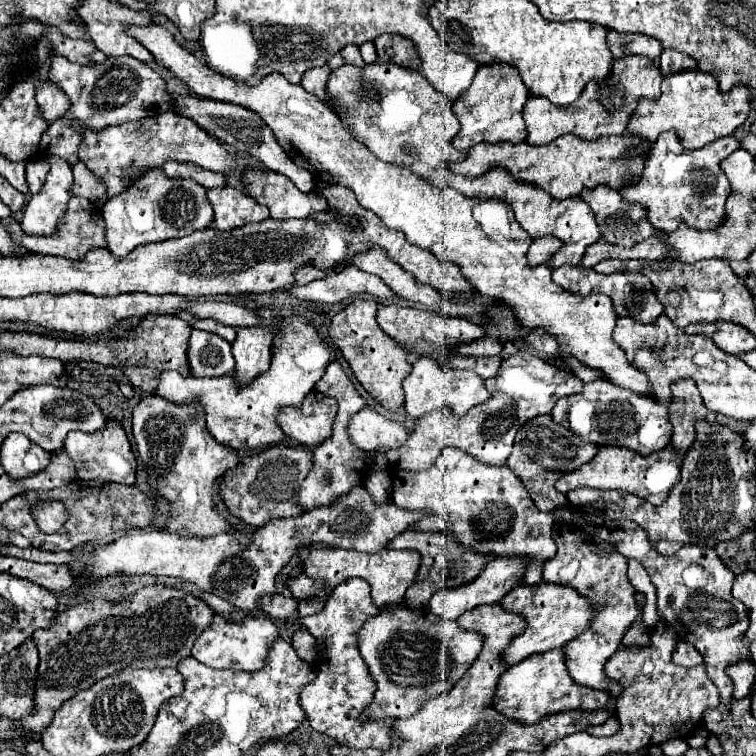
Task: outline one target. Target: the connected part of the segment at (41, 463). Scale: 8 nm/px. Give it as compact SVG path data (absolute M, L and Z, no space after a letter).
M9 434L1 444L1 464L13 478L25 478L47 468L51 454L23 434Z

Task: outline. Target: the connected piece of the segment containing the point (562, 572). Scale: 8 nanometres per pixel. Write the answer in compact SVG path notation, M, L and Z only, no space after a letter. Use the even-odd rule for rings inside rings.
M591 538L591 542L579 540L575 544L569 542L569 546L573 546L569 552L559 550L555 558L549 560L549 564L543 570L543 580L551 584L565 584L575 588L583 598L587 598L595 606L595 618L591 620L589 628L581 636L569 640L561 648L565 654L565 666L569 670L569 676L577 684L609 692L611 700L607 702L605 708L611 714L615 714L615 702L621 696L623 688L617 680L611 680L605 674L603 666L611 658L611 654L619 650L623 636L637 620L637 616L641 616L637 590L629 584L629 578L627 578L627 558L621 556L615 548L609 548L609 544L605 544L603 540L599 538Z

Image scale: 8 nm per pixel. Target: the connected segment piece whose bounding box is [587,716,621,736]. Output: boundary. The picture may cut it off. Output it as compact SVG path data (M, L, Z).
M611 716L607 722L603 722L603 724L597 726L597 728L589 728L587 732L589 732L591 736L613 736L613 734L617 734L619 730L621 730L619 720L617 720L615 716Z

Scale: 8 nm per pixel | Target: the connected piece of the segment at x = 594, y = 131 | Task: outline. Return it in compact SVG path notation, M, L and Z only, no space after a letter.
M633 56L633 60L631 58L615 60L613 72L609 76L609 90L607 90L609 94L605 94L605 90L593 96L583 94L577 102L569 106L555 106L549 104L549 100L545 98L529 98L527 104L523 106L523 120L527 126L525 142L531 146L541 146L563 134L575 134L583 140L597 140L601 136L623 134L631 114L635 112L637 100L643 96L657 98L661 94L661 82L663 76L659 72L659 66L647 56Z

